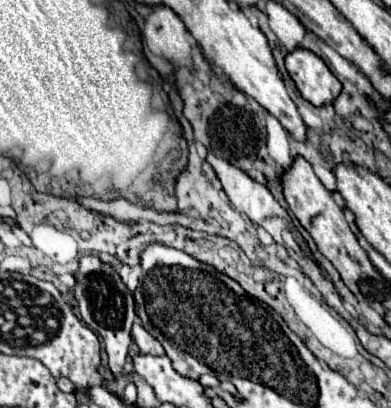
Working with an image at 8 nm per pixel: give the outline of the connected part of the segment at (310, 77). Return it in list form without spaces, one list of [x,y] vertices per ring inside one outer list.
[[[297,47],[285,55],[285,67],[301,97],[317,107],[333,103],[341,93],[341,83],[329,71],[325,61],[303,47]]]

